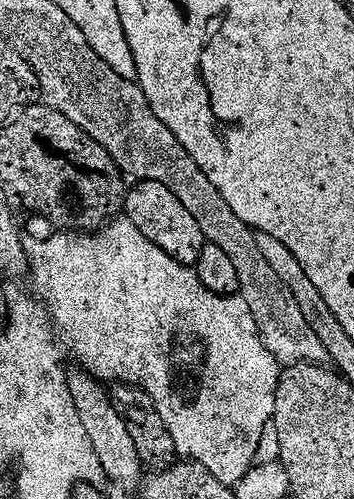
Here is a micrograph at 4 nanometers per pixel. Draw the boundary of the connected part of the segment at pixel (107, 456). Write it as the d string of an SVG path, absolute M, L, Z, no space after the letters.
M81 368L75 370L75 374L71 373L68 378L72 404L76 404L76 412L80 412L80 424L84 424L92 440L92 448L96 448L96 456L100 456L100 464L104 464L107 479L138 477L141 479L144 467L136 452L136 444L132 444L132 436L128 436L126 422L110 401L107 387L105 385L102 387L103 383L85 370Z

